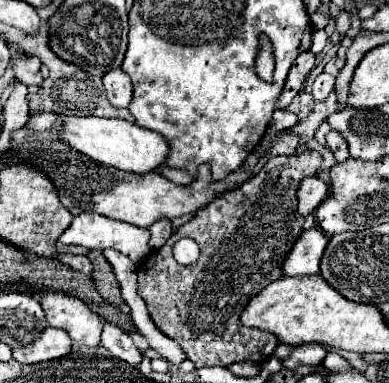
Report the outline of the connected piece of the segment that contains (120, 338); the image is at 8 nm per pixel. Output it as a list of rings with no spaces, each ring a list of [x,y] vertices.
[[[107,324],[103,326],[103,334],[101,334],[101,344],[119,360],[137,366],[141,362],[141,352],[135,348],[131,336],[127,332],[123,332],[123,328],[115,326],[115,324]]]

